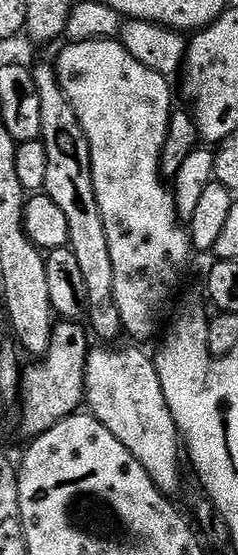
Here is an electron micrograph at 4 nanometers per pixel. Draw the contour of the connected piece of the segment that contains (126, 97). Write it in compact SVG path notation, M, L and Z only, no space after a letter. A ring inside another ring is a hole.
M102 39L95 41L76 41L63 49L58 55L58 71L56 78L58 86L62 88L68 107L82 127L83 134L86 135L86 144L90 147L90 169L92 171L92 181L94 183L95 200L100 209L100 217L104 221L104 233L108 239L108 253L112 257L112 289L116 297L116 309L122 318L122 330L134 339L150 339L158 330L161 332L162 318L166 315L166 310L170 307L170 302L174 299L174 294L178 291L178 286L182 283L182 266L186 263L186 258L192 255L192 244L189 238L182 237L178 243L178 222L180 216L178 210L174 208L174 197L169 190L162 188L163 182L159 176L159 166L161 163L161 153L165 145L165 137L169 132L172 106L170 107L170 87L167 76L145 71L127 59L127 56L116 49L113 40Z

